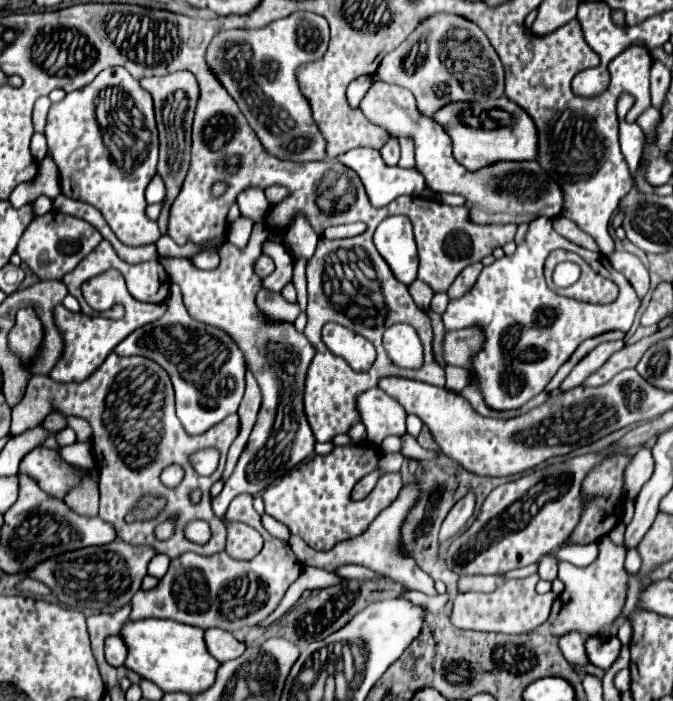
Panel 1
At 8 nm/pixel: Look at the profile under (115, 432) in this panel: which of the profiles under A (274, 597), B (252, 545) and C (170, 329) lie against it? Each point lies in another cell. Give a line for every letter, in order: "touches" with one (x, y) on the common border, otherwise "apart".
A: touches (191, 551)
B: touches (226, 535)
C: touches (145, 357)

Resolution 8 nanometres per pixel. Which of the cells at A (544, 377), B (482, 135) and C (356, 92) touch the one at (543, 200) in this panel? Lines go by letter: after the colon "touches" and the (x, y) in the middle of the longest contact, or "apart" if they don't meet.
A: touches (539, 216)
B: touches (461, 163)
C: touches (366, 90)

